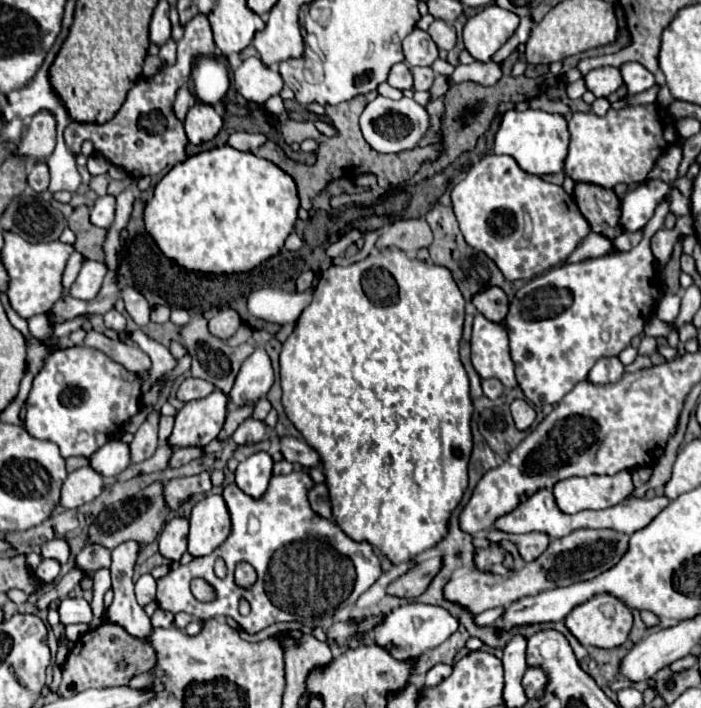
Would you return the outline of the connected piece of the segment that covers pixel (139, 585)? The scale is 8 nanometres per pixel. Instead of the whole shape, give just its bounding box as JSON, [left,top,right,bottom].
[135,574,155,606]

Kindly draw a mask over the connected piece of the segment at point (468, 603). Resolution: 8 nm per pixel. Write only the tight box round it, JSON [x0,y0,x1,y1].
[443,530,629,614]

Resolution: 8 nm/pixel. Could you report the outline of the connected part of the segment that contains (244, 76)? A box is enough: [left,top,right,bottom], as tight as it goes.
[235,58,283,104]

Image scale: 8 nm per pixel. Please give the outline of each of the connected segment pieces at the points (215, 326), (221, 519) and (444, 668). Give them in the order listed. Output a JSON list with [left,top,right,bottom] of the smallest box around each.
[[209,308,241,340],[189,494,231,558],[425,664,453,688]]

